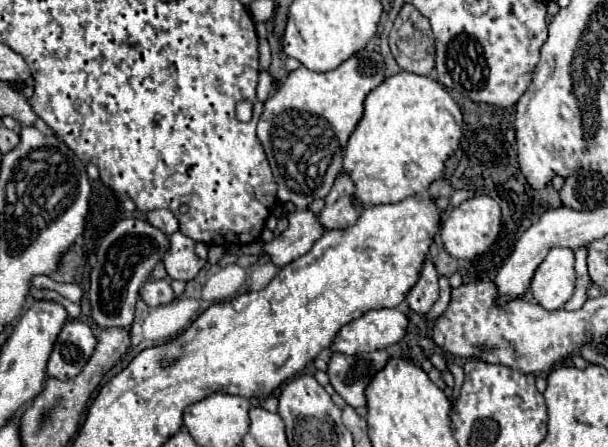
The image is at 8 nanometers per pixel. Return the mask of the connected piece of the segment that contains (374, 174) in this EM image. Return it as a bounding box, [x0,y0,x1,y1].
[343,71,463,205]

